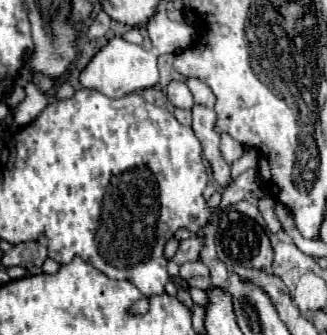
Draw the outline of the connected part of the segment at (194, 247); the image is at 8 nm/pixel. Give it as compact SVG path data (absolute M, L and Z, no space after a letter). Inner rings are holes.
M192 236L192 238L188 238L188 240L182 240L182 242L180 242L180 248L178 248L178 252L174 254L172 260L174 260L178 266L182 266L184 262L194 262L194 260L198 260L198 254L200 254L200 250L202 250L202 244L204 244L204 240L198 238L198 236Z

